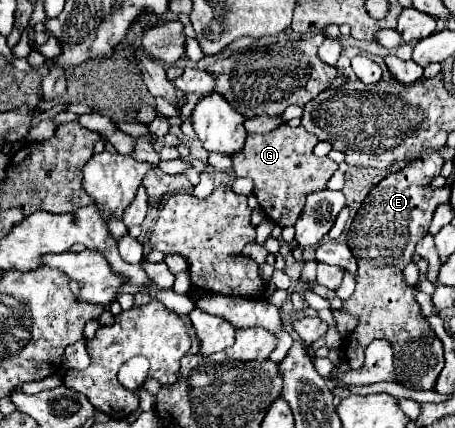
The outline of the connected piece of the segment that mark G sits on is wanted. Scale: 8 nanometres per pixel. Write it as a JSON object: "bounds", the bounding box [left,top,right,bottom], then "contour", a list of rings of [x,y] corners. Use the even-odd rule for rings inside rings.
{"bounds":[233,123,337,227],"contour":[[[287,123],[279,125],[271,133],[249,133],[245,139],[245,147],[239,153],[233,153],[233,171],[237,177],[251,177],[255,183],[255,197],[265,211],[265,215],[281,227],[295,225],[303,201],[309,193],[325,189],[331,175],[337,171],[337,163],[331,159],[315,157],[313,147],[319,139],[307,133],[301,125],[291,127]]]}

